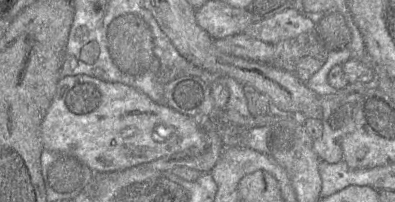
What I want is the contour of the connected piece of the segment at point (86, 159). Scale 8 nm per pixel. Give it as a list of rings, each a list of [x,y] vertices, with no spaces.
[[[84,74],[59,79],[40,125],[40,137],[44,148],[73,154],[95,173],[123,171],[174,154],[199,155],[207,147],[206,131],[194,118],[154,102],[134,87]]]

